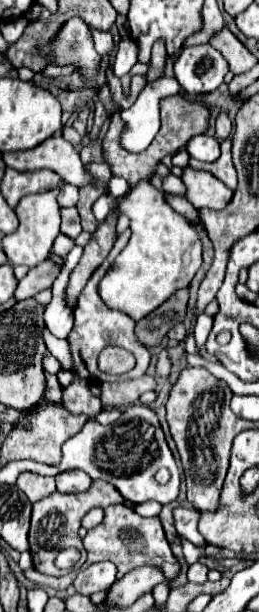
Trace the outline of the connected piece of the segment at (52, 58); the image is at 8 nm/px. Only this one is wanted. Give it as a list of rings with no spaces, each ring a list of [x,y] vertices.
[[[80,17],[68,19],[54,39],[46,45],[38,45],[38,53],[50,65],[72,65],[84,83],[98,77],[102,57],[94,49],[90,27]]]

